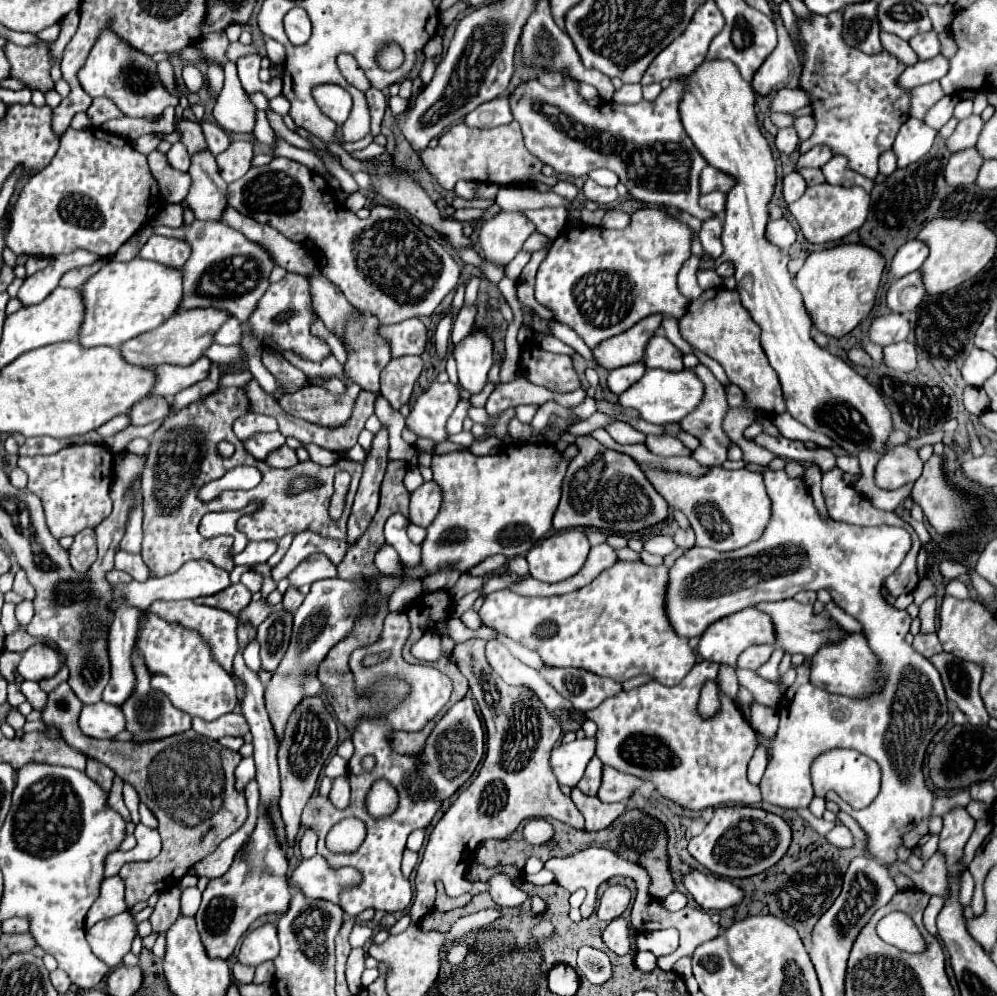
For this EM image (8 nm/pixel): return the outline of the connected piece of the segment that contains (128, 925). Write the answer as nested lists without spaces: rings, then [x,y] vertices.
[[[119,913],[111,919],[95,923],[87,929],[87,943],[91,951],[111,969],[123,963],[123,957],[131,951],[131,943],[135,939],[135,923],[133,915]]]

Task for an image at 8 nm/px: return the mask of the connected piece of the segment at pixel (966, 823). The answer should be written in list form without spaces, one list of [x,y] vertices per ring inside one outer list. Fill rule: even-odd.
[[[955,807],[943,815],[943,831],[939,835],[939,849],[947,857],[947,871],[955,877],[963,867],[955,865],[963,855],[963,847],[975,827],[975,819],[965,807]]]

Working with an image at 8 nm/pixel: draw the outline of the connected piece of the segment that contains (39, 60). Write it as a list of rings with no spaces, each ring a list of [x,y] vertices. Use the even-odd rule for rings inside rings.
[[[7,43],[3,47],[5,57],[11,65],[9,75],[13,79],[23,81],[31,91],[39,89],[47,93],[55,89],[55,83],[49,77],[49,63],[47,63],[47,49],[43,45],[19,47],[15,43]]]

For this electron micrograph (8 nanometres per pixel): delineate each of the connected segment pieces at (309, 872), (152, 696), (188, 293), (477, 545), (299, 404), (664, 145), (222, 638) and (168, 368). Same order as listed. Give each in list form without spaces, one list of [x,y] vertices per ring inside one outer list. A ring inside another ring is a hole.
[[[315,855],[305,859],[289,879],[289,885],[297,885],[303,889],[307,897],[327,899],[333,903],[339,902],[339,893],[347,887],[357,887],[361,883],[361,873],[355,867],[331,867],[327,859]]]
[[[133,653],[133,669],[135,669],[135,675],[137,675],[137,685],[135,685],[131,699],[127,699],[127,703],[123,705],[123,715],[125,715],[125,721],[127,721],[127,731],[131,731],[135,735],[135,741],[163,739],[163,737],[191,729],[191,717],[183,711],[175,709],[171,705],[171,701],[161,691],[151,689],[151,685],[149,685],[151,675],[147,673],[147,669],[143,667],[143,661],[135,653]]]
[[[193,221],[191,227],[155,227],[153,233],[185,239],[193,253],[183,265],[183,303],[181,309],[217,307],[231,311],[239,321],[247,321],[257,301],[269,287],[269,275],[275,269],[275,261],[259,243],[247,241],[247,237],[217,221]]]
[[[507,445],[497,455],[473,455],[469,449],[433,455],[433,481],[443,487],[443,507],[435,521],[427,527],[427,537],[421,543],[421,563],[415,567],[403,565],[407,579],[425,579],[443,569],[457,569],[467,573],[491,555],[505,555],[507,559],[525,555],[533,545],[551,531],[551,517],[561,497],[561,481],[567,469],[553,445]]]
[[[351,383],[351,385],[347,385],[345,395],[337,397],[337,395],[331,395],[327,389],[307,385],[305,389],[301,389],[297,393],[283,395],[279,399],[279,405],[287,413],[291,413],[299,419],[307,419],[315,425],[339,427],[345,423],[347,417],[351,417],[359,391],[361,391],[361,387]]]
[[[563,71],[563,85],[557,89],[547,89],[545,85],[537,85],[537,81],[531,81],[533,85],[521,83],[511,95],[509,95],[509,105],[513,111],[515,121],[521,125],[525,147],[539,157],[545,165],[553,167],[559,175],[573,175],[581,177],[587,175],[591,169],[605,167],[611,169],[619,175],[619,181],[629,189],[629,193],[649,205],[659,205],[659,207],[675,207],[691,213],[697,219],[707,219],[711,217],[709,211],[701,209],[697,205],[699,199],[699,173],[707,165],[705,159],[699,155],[687,133],[683,131],[681,119],[679,119],[679,103],[685,95],[685,83],[675,79],[667,89],[659,93],[655,101],[639,101],[637,105],[619,105],[619,103],[601,103],[599,107],[591,107],[581,95],[579,95],[579,83],[567,77],[567,71]],[[543,101],[553,107],[557,107],[563,115],[569,117],[569,127],[557,127],[547,115],[539,113],[533,109],[533,103]]]
[[[157,601],[153,603],[147,611],[153,611],[155,615],[163,617],[169,623],[181,623],[183,627],[195,629],[203,635],[203,639],[211,645],[213,649],[213,657],[217,659],[217,663],[223,665],[223,669],[229,671],[229,675],[233,675],[231,671],[231,661],[235,659],[237,651],[239,651],[239,643],[237,643],[237,617],[227,613],[227,611],[219,611],[215,607],[207,607],[207,605],[195,605],[193,601]]]
[[[201,357],[199,361],[195,361],[193,365],[181,367],[181,365],[159,365],[155,369],[157,373],[157,385],[153,387],[151,395],[153,397],[173,397],[179,391],[207,379],[211,369],[211,359],[209,357]]]

